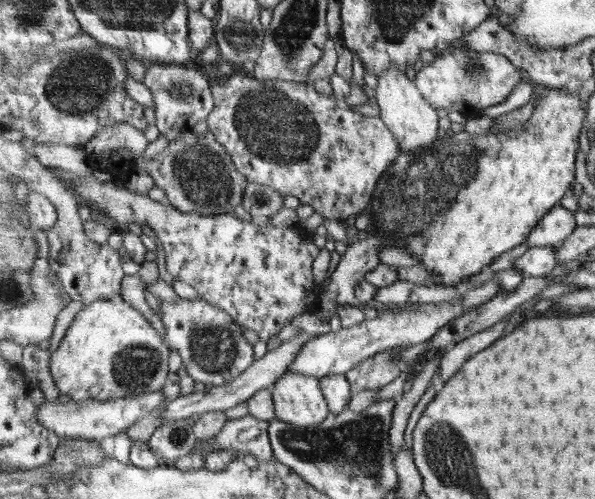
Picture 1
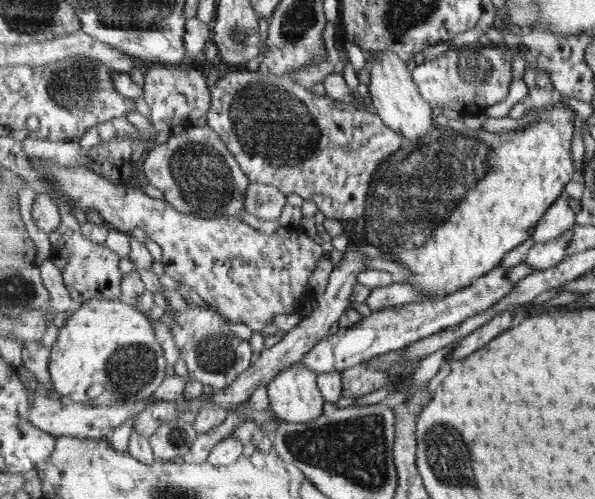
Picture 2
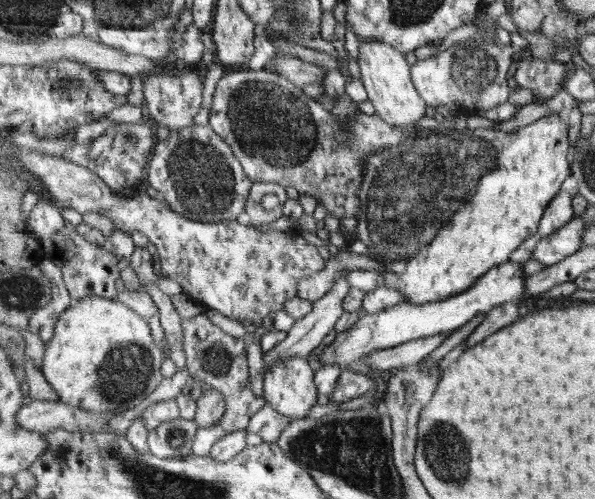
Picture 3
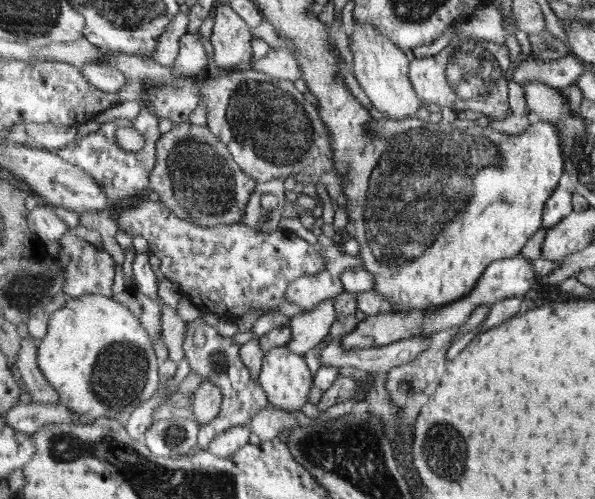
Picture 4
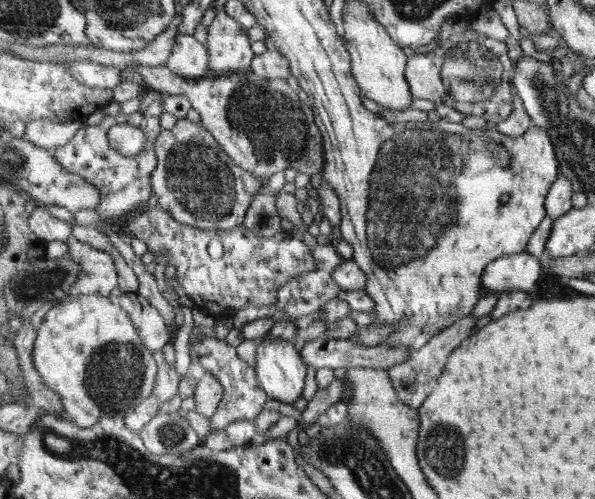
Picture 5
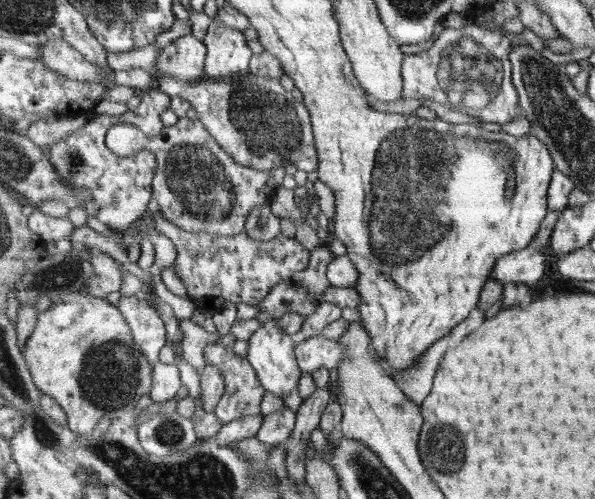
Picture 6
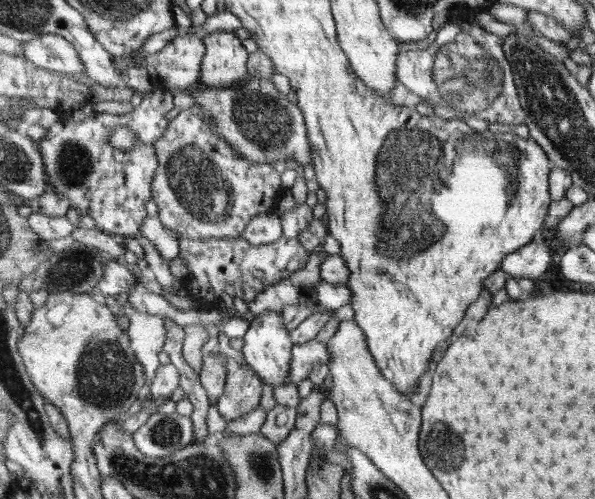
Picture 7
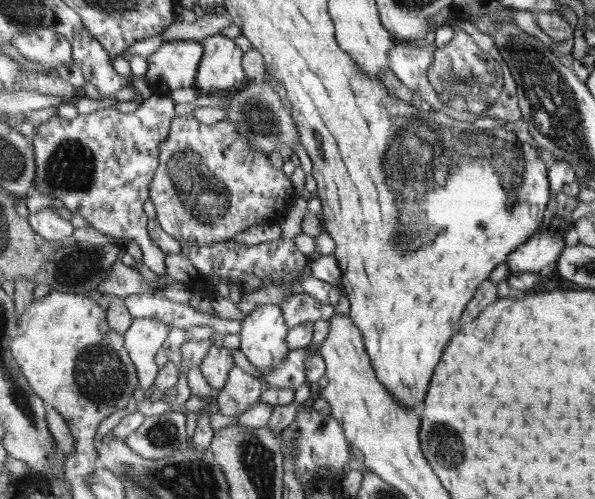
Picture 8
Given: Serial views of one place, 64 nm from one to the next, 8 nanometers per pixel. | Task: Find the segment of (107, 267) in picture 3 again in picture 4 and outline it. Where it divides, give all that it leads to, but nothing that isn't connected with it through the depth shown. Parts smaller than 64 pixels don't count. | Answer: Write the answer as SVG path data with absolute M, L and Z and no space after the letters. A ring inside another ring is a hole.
M73 229L61 236L58 244L61 246L61 252L58 256L59 262L67 266L65 273L65 284L63 292L67 297L80 297L85 295L103 295L113 297L113 284L115 284L115 260L109 252L100 249L91 244L91 242L77 236Z

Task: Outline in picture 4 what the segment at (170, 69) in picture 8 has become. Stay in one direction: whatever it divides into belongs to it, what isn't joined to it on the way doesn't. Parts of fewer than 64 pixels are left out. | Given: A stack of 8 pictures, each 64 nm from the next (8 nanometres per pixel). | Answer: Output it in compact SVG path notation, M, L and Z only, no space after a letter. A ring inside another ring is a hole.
M185 33L179 40L179 58L173 64L173 72L180 78L194 78L195 75L209 72L211 58L206 56L205 48L198 33Z

